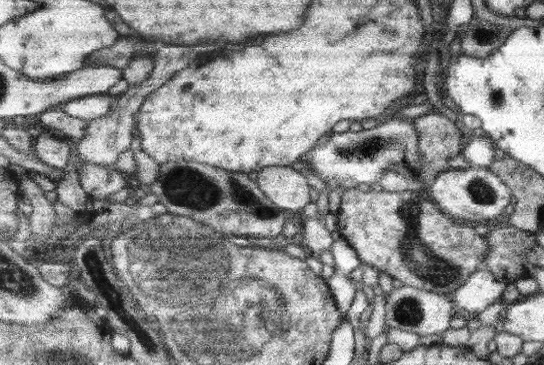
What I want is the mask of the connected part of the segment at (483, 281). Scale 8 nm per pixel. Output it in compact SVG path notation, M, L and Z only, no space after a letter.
M480 267L451 294L451 302L457 312L473 318L491 304L501 301L505 288L505 283L497 281L487 268Z

